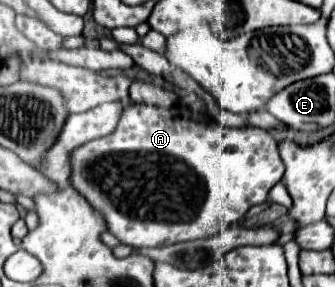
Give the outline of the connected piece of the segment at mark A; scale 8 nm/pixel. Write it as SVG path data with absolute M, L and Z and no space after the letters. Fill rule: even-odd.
M129 102L111 134L91 140L71 152L71 186L103 218L107 232L115 236L113 238L111 234L103 232L103 244L109 248L117 246L119 242L133 248L151 248L207 238L243 218L251 206L267 200L269 190L283 178L285 172L277 152L277 142L271 132L255 126L225 128L211 116L194 116L200 114L203 113L185 106L161 108L143 102Z

